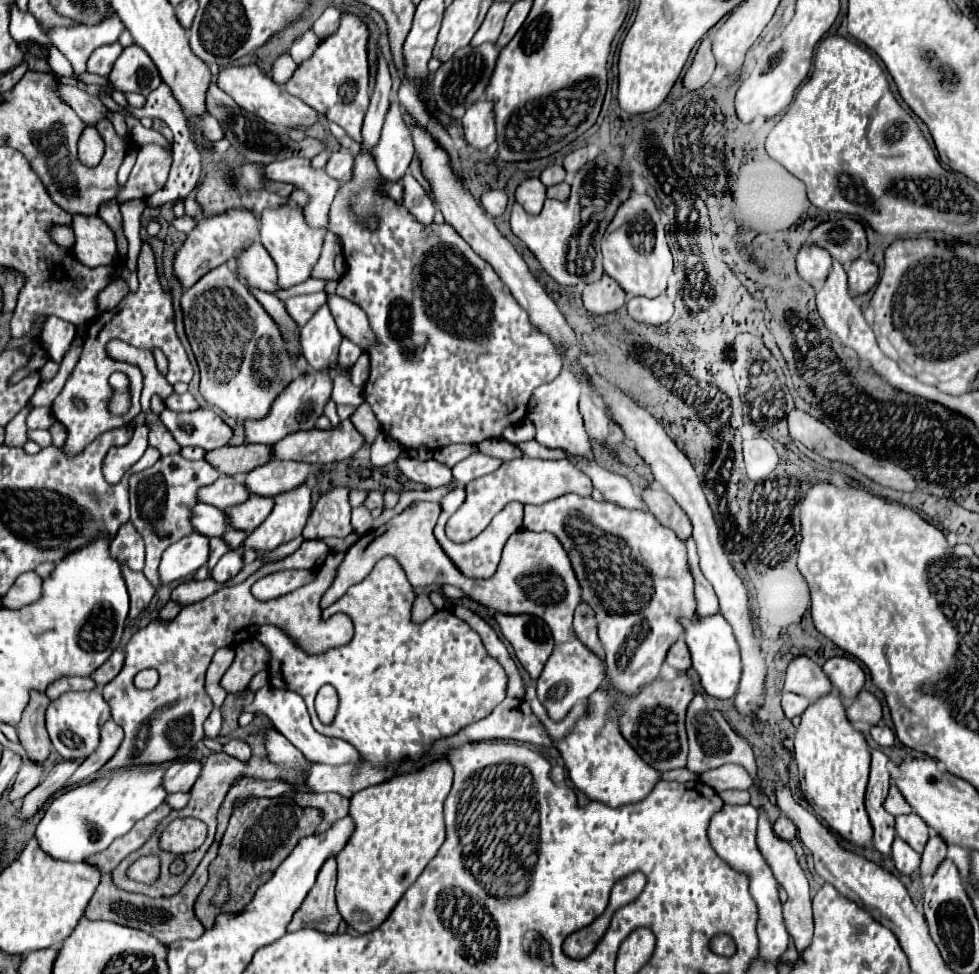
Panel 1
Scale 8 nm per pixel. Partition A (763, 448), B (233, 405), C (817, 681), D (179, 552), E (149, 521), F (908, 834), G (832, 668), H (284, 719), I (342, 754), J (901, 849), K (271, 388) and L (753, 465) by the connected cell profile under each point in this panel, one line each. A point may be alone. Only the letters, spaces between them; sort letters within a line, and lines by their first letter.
A L
B K
C
D
E
F
G
H I
J

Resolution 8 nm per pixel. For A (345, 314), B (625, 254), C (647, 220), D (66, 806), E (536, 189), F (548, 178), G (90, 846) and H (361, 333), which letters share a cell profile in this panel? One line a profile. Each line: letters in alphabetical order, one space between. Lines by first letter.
A H
B C
D G
E
F

